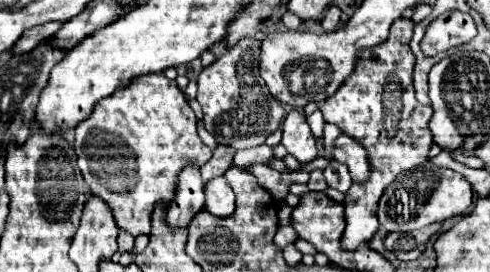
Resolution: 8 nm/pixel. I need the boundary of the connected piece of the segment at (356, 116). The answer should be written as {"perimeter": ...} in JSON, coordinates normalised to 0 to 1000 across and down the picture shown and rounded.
{"perimeter":[[[831,66],[810,74],[802,88],[802,103],[798,103],[794,147],[786,162],[773,162],[769,176],[737,191],[733,228],[729,228],[724,257],[716,265],[716,279],[655,390],[663,449],[688,456],[704,493],[712,493],[724,515],[733,515],[749,544],[753,596],[757,596],[757,654],[753,654],[753,669],[720,676],[712,691],[708,721],[704,721],[704,743],[700,743],[704,750],[704,816],[708,816],[708,831],[704,831],[704,853],[700,853],[700,875],[696,875],[696,912],[712,919],[712,926],[753,897],[753,882],[761,875],[761,860],[773,838],[769,743],[773,743],[782,699],[814,640],[863,610],[871,596],[871,559],[876,559],[876,537],[884,522],[884,500],[880,500],[880,478],[876,478],[876,441],[884,426],[884,397],[867,390],[867,382],[855,382],[855,368],[847,360],[847,331],[843,331],[843,279],[839,272],[843,272],[847,206],[843,206],[843,191],[835,176],[839,132],[843,132],[843,74],[831,74]]]}

